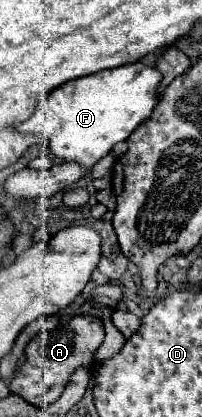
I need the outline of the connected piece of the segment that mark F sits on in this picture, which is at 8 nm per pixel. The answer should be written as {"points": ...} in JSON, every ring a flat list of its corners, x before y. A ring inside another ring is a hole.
{"points":[[141,61,67,81,53,89,41,101,35,115,17,125,17,131,43,135,55,157,61,161,77,161,81,167,91,169,113,149,113,145,125,141,141,123,149,121,159,103,157,87,161,81,161,71,155,65,145,65]]}

